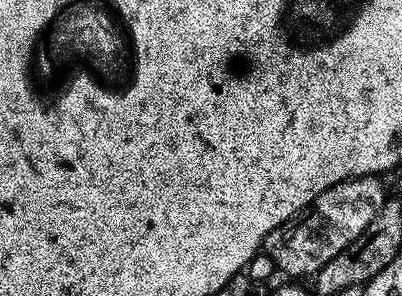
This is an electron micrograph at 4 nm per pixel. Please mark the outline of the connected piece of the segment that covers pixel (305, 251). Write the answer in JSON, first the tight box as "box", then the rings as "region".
{"box":[263,176,384,280],"region":[[[368,176],[333,184],[333,188],[321,192],[307,209],[273,228],[263,242],[263,250],[274,260],[276,271],[280,275],[288,274],[291,280],[303,280],[299,278],[318,274],[337,252],[345,252],[369,228],[373,216],[377,216],[384,204],[383,186],[379,182],[382,181],[378,177]]]}

